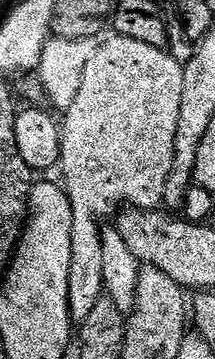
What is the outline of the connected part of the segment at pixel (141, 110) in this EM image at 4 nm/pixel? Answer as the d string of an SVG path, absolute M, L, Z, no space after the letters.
M116 35L112 39L105 38L99 44L86 65L86 73L82 73L82 86L78 88L78 97L74 97L74 105L70 105L64 112L64 127L59 132L60 159L59 170L64 170L62 186L68 193L68 200L72 203L72 248L70 249L70 285L68 286L68 308L72 314L73 324L78 325L90 317L94 305L105 294L104 278L102 277L102 241L100 232L102 222L96 215L115 216L118 209L125 205L130 207L146 207L156 209L163 204L164 190L166 189L166 177L170 177L170 165L174 161L174 133L178 133L178 108L182 105L182 77L184 76L184 64L178 62L167 50L154 45L142 45L142 41L134 41L130 37Z

